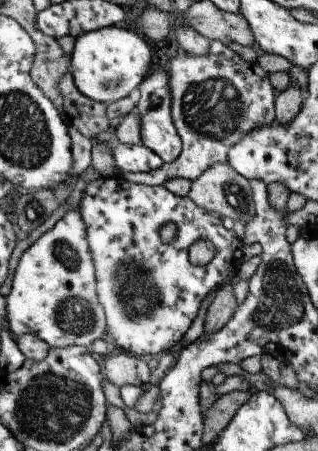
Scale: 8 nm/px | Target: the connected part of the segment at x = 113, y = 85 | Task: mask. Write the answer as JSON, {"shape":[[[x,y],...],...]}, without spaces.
{"shape":[[[107,26],[76,38],[71,57],[71,73],[76,88],[96,102],[114,103],[136,94],[138,85],[149,73],[155,61],[151,45],[133,29],[124,26]]]}

